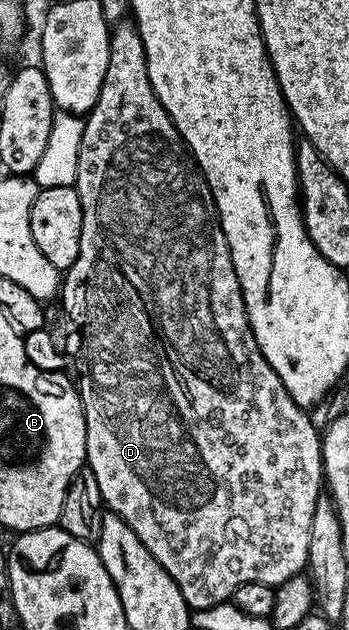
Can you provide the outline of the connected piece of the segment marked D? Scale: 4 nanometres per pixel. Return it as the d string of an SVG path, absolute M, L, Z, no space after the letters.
M123 21L117 24L110 33L108 73L104 73L104 85L100 89L100 97L96 101L94 108L90 110L89 115L85 116L82 124L80 153L78 154L78 181L76 184L78 196L80 197L80 205L82 206L80 253L76 257L74 264L70 266L69 271L65 272L64 282L60 288L60 298L62 297L62 305L60 307L63 312L70 313L81 332L80 361L82 361L82 376L77 376L76 386L79 395L82 397L82 408L84 409L84 417L86 418L85 466L96 477L96 485L100 485L100 493L102 494L105 510L119 515L128 525L128 529L132 529L132 533L136 533L136 537L140 537L140 541L144 541L144 549L148 549L148 553L152 553L152 557L156 557L156 561L160 561L160 565L168 573L168 577L172 577L172 581L176 581L180 593L184 593L184 601L187 605L193 610L198 611L206 610L209 607L216 606L218 603L227 602L233 596L237 587L244 585L248 581L260 581L264 585L277 589L281 587L284 581L288 581L294 575L301 575L307 570L308 533L312 533L312 513L316 513L316 501L318 500L318 496L323 494L324 491L324 472L322 469L322 437L319 428L314 428L313 421L306 416L309 414L303 408L298 407L296 401L292 401L288 389L284 389L280 377L276 377L272 365L268 365L264 353L260 353L260 345L256 345L256 337L250 328L248 313L244 305L244 297L240 289L240 281L236 277L236 269L232 265L230 246L222 232L222 226L218 220L218 210L214 204L210 186L208 186L206 180L202 178L201 174L196 170L195 164L189 158L178 157L178 151L183 146L182 136L174 128L174 122L168 117L164 105L158 100L150 84L146 54L144 53L144 41L140 37L138 28L130 21Z

